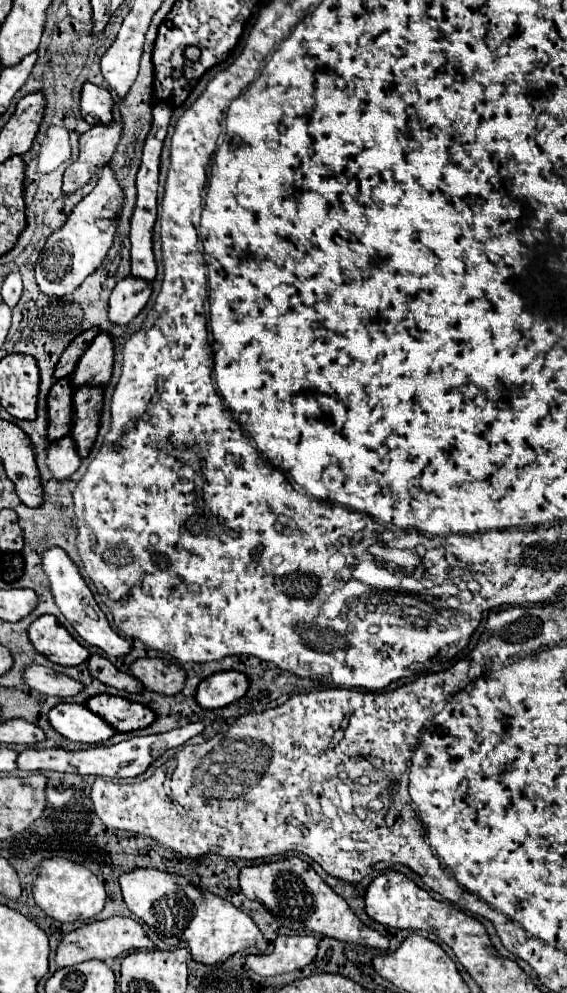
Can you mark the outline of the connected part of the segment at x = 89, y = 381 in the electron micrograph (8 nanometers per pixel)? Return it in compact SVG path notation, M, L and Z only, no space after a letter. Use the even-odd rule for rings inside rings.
M99 334L91 346L87 348L87 352L81 356L77 368L73 370L71 378L71 386L73 388L81 388L81 386L103 386L109 382L111 378L111 370L113 368L113 342L107 334Z

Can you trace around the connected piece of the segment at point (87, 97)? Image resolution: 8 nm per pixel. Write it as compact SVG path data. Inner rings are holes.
M83 84L81 88L81 116L89 124L109 124L113 114L111 114L113 98L111 94L95 84Z

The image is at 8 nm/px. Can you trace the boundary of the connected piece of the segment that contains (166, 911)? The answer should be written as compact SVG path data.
M135 868L121 874L119 884L127 908L149 926L147 936L159 950L189 948L193 960L215 964L225 962L231 954L249 946L255 946L259 952L267 948L263 934L249 914L213 892L193 886L179 874L157 868Z

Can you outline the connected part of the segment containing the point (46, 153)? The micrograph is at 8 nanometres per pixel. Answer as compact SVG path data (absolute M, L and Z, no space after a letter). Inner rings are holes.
M49 126L45 132L45 138L41 142L41 150L39 150L39 158L37 158L37 170L41 174L53 172L69 156L71 156L71 146L69 146L67 130L63 126Z

